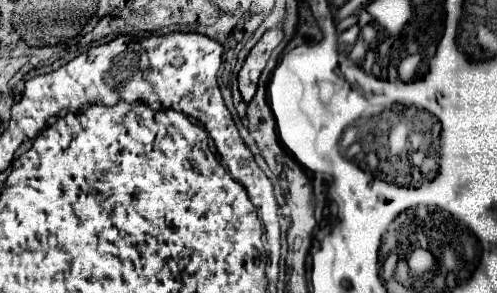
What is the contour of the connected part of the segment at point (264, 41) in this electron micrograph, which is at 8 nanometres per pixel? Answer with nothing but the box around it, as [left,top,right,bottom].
[238,29,284,103]

